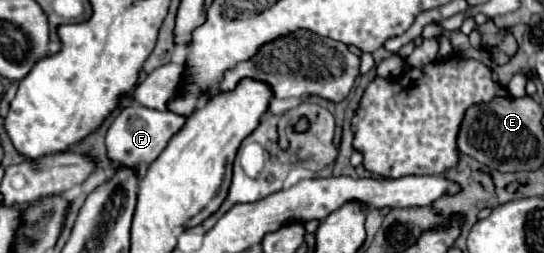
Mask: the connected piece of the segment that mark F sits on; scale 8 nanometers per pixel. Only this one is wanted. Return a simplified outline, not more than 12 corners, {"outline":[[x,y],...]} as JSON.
{"outline":[[146,106],[120,108],[106,134],[112,166],[144,170],[186,124]]}

